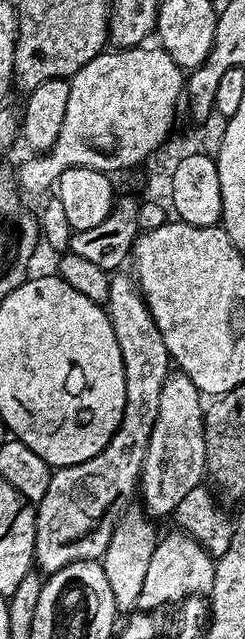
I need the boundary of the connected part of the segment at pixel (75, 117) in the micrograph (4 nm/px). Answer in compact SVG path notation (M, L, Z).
M112 48L97 55L70 78L70 100L62 132L50 152L28 156L18 166L21 191L40 194L59 183L69 166L85 166L113 172L128 170L144 162L168 142L176 122L176 105L181 105L185 71L163 48Z

